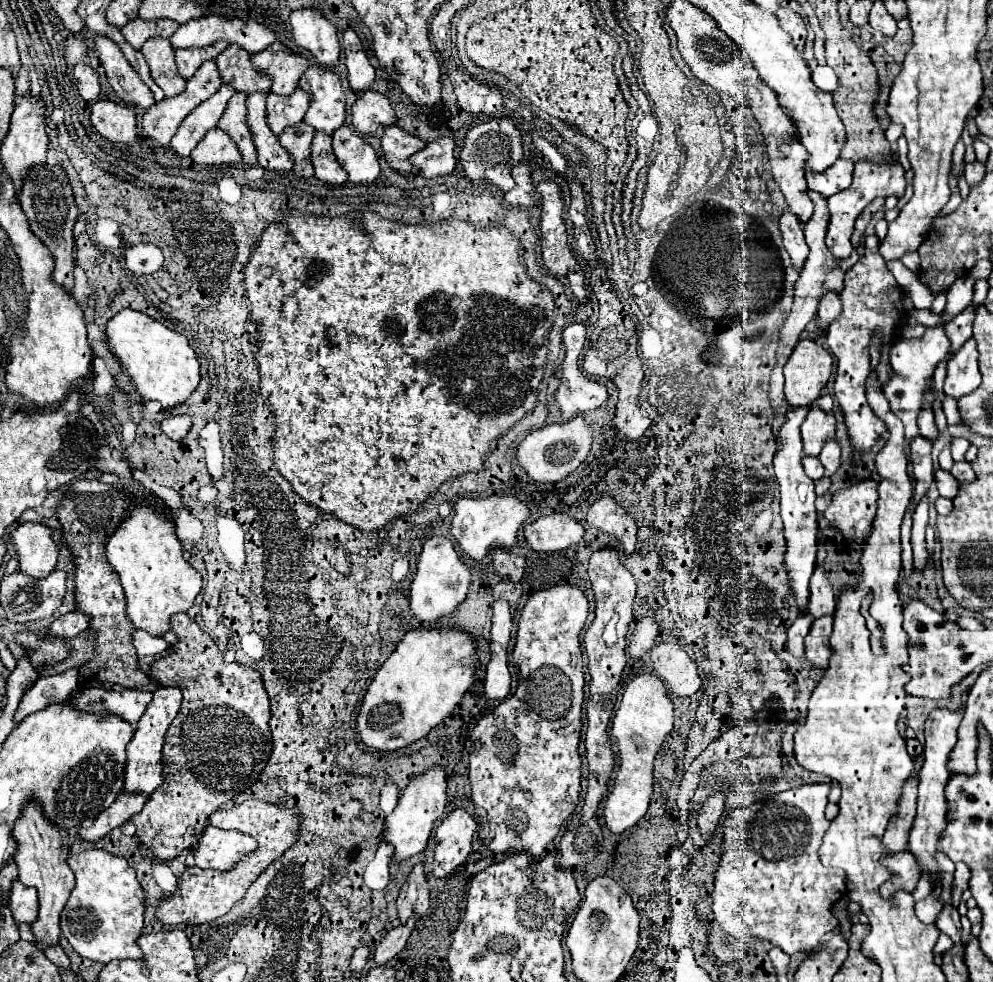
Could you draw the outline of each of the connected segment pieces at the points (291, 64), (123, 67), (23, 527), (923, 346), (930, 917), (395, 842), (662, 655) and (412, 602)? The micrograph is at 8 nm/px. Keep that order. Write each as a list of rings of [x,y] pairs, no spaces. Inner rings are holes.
[[[279,41],[271,43],[265,51],[251,55],[253,67],[273,81],[271,93],[291,95],[299,87],[301,73],[309,67],[307,59],[301,55],[289,53]]]
[[[97,37],[95,45],[97,45],[99,59],[101,59],[103,67],[105,67],[107,81],[113,87],[115,95],[123,103],[147,111],[155,103],[153,93],[141,81],[141,77],[133,71],[133,67],[125,61],[125,57],[119,51],[119,47],[107,37]]]
[[[21,523],[11,533],[11,543],[19,561],[19,571],[31,579],[47,577],[57,563],[57,547],[49,527],[41,523]]]
[[[937,325],[933,329],[927,329],[925,335],[919,337],[919,339],[899,339],[891,349],[889,361],[891,361],[891,367],[893,367],[893,377],[885,385],[883,393],[885,393],[885,397],[887,397],[889,405],[891,405],[891,411],[905,425],[905,441],[907,443],[911,443],[919,435],[917,419],[919,419],[923,399],[925,399],[929,381],[933,377],[933,371],[939,365],[939,361],[943,361],[949,355],[951,355],[951,341],[947,339],[941,325]]]
[[[935,891],[927,899],[923,899],[923,901],[919,901],[915,905],[915,915],[923,923],[935,923],[935,919],[937,919],[937,915],[939,915],[941,909],[943,909],[943,905],[937,901],[937,891]]]
[[[441,767],[429,769],[429,771],[421,773],[417,779],[413,779],[407,785],[407,789],[399,797],[399,803],[397,803],[395,811],[385,817],[383,833],[381,833],[381,843],[393,845],[393,859],[397,863],[401,863],[401,861],[405,861],[405,859],[425,851],[429,835],[433,831],[433,825],[435,825],[435,821],[445,811],[445,803],[447,803],[445,787],[447,787],[445,771]]]
[[[661,643],[651,651],[651,663],[657,677],[667,685],[673,697],[689,697],[701,687],[701,679],[697,675],[695,663],[689,659],[685,649],[677,643]],[[697,687],[697,689],[691,689]]]
[[[431,537],[421,551],[417,573],[409,589],[409,609],[411,615],[423,625],[435,625],[441,617],[453,613],[453,609],[465,599],[471,575],[465,563],[461,561],[455,545],[445,537]]]

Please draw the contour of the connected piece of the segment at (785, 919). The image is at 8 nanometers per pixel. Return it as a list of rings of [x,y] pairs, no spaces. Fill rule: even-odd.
[[[807,783],[783,793],[769,801],[757,801],[749,807],[739,807],[729,813],[723,823],[723,853],[715,871],[713,913],[715,921],[737,939],[763,939],[779,945],[787,955],[813,953],[827,933],[837,927],[837,917],[831,913],[833,903],[845,895],[843,869],[825,867],[819,859],[819,845],[829,829],[825,819],[827,783]]]

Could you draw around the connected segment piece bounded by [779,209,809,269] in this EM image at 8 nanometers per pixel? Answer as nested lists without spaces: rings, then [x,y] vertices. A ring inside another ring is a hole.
[[[789,209],[783,211],[783,215],[779,217],[779,229],[783,235],[783,245],[791,255],[793,267],[799,269],[809,253],[805,237],[803,237],[803,225],[801,225],[799,217],[795,217],[795,213],[791,213]]]

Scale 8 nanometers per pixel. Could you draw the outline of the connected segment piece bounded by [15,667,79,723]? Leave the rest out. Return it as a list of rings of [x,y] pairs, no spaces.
[[[75,667],[53,676],[40,676],[23,695],[15,721],[19,723],[27,715],[45,709],[45,705],[63,703],[77,690],[79,668]]]

